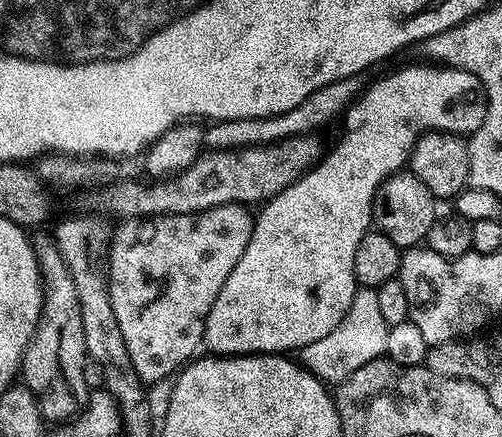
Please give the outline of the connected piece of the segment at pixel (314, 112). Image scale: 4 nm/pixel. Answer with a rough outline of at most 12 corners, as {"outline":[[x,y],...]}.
{"outline":[[359,77],[318,88],[273,118],[211,123],[209,151],[311,135],[361,93]]}

